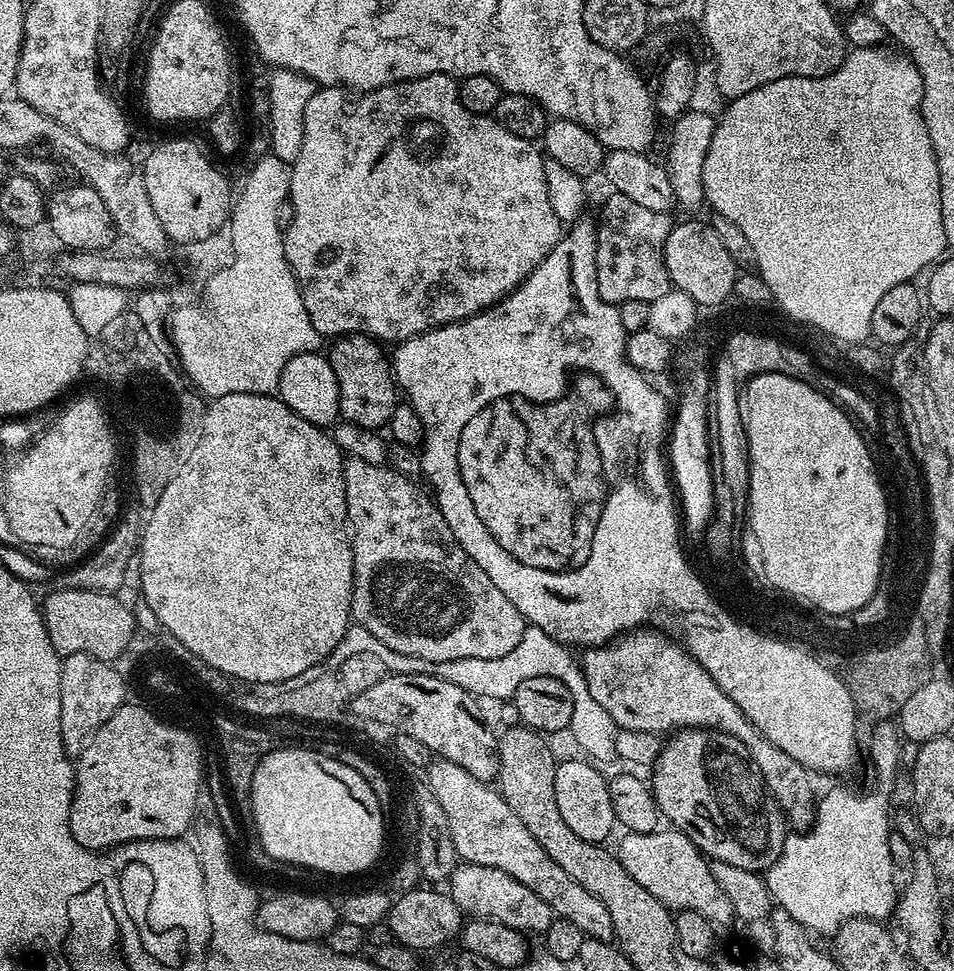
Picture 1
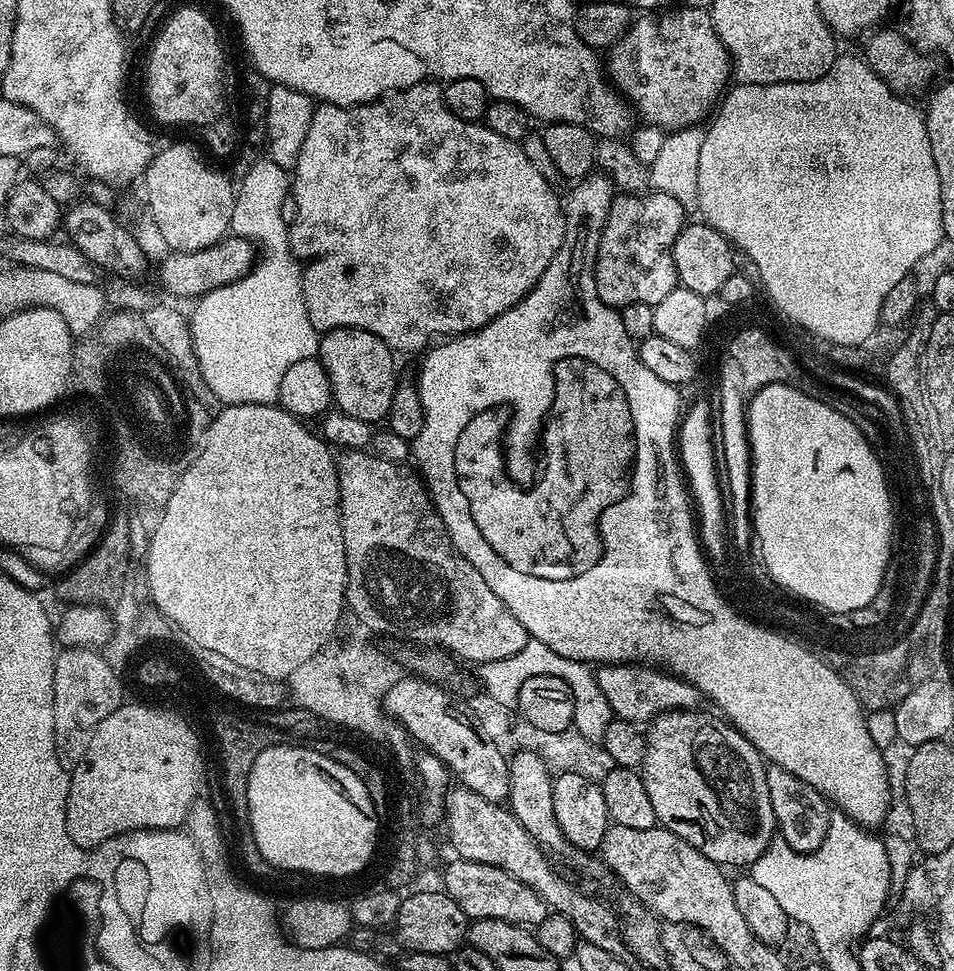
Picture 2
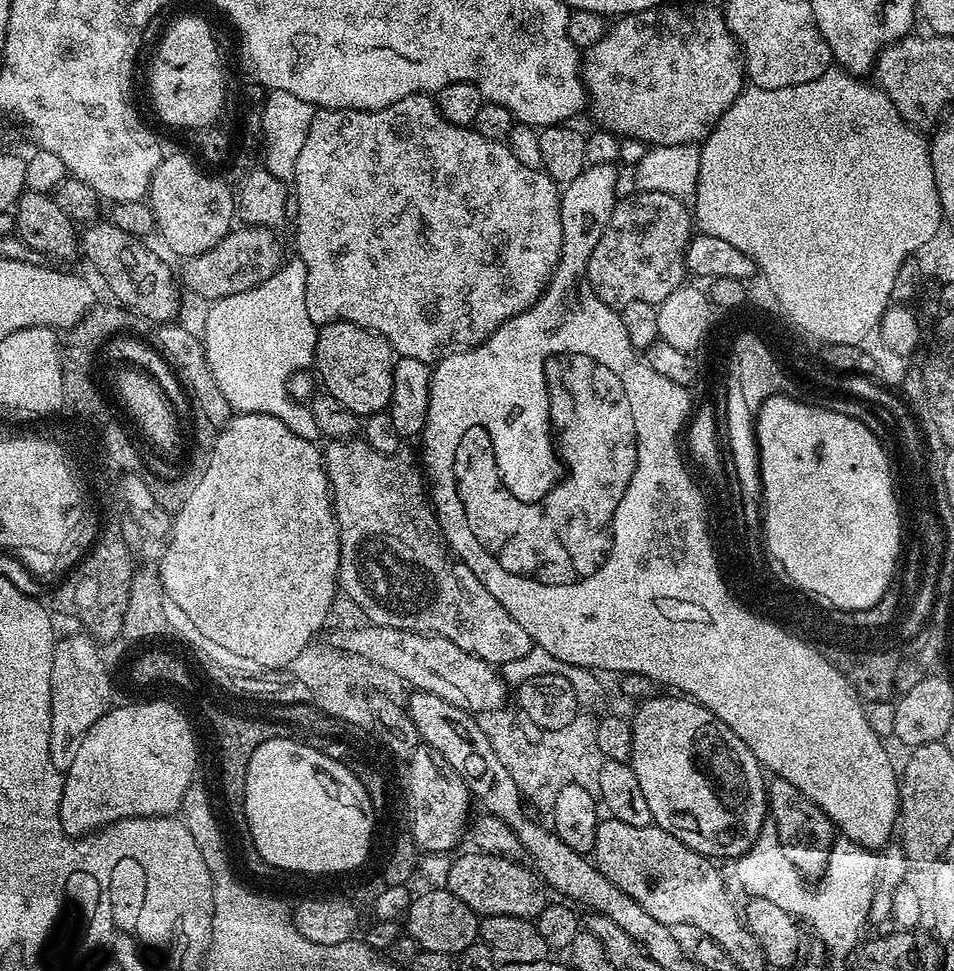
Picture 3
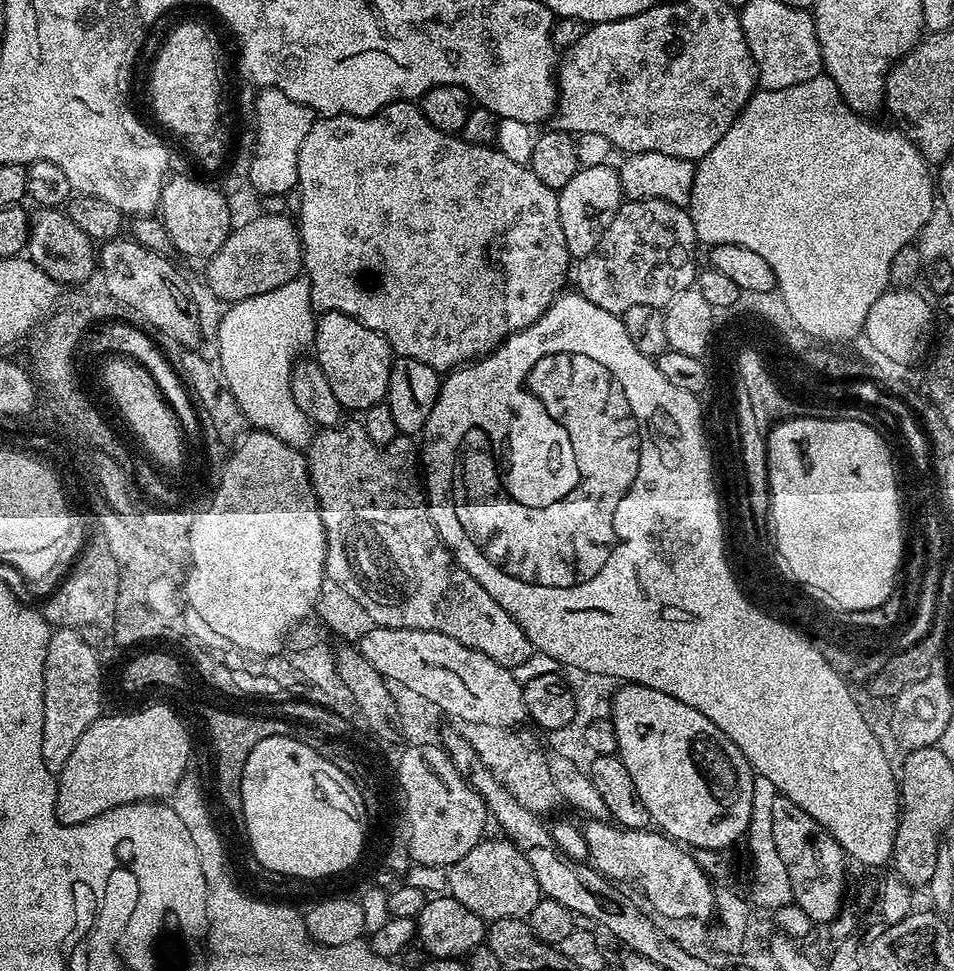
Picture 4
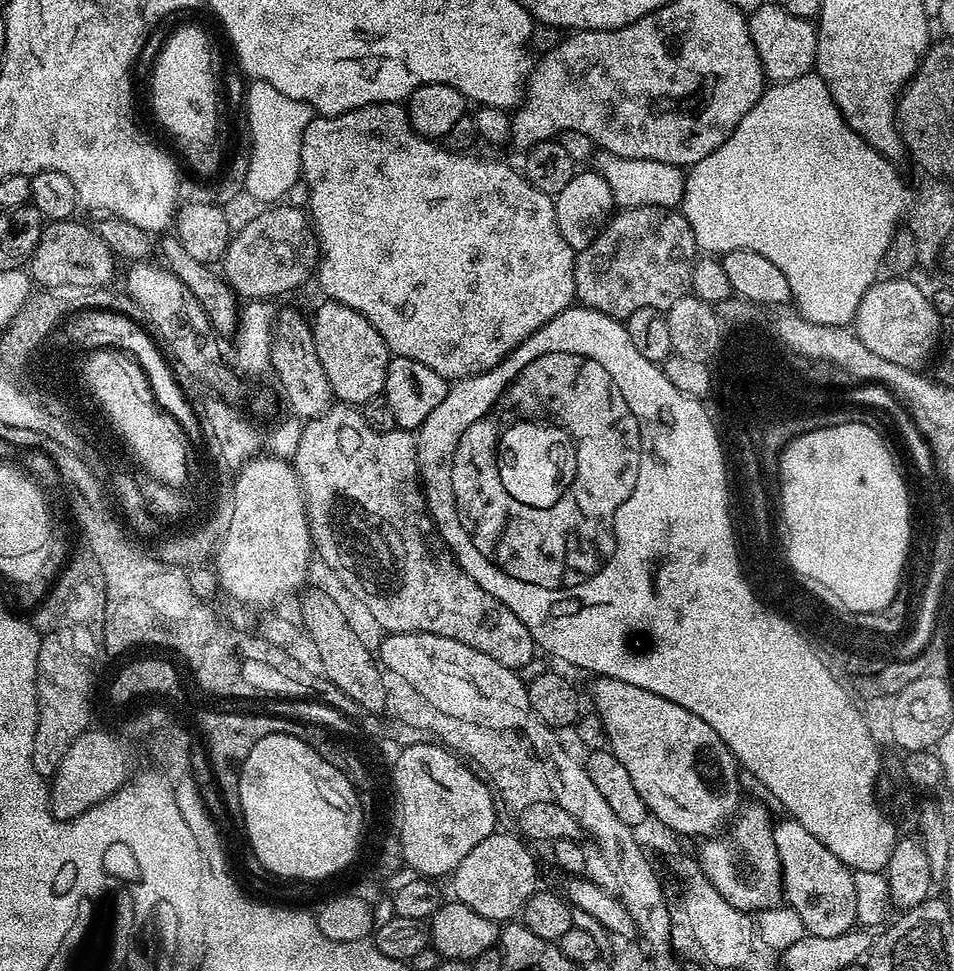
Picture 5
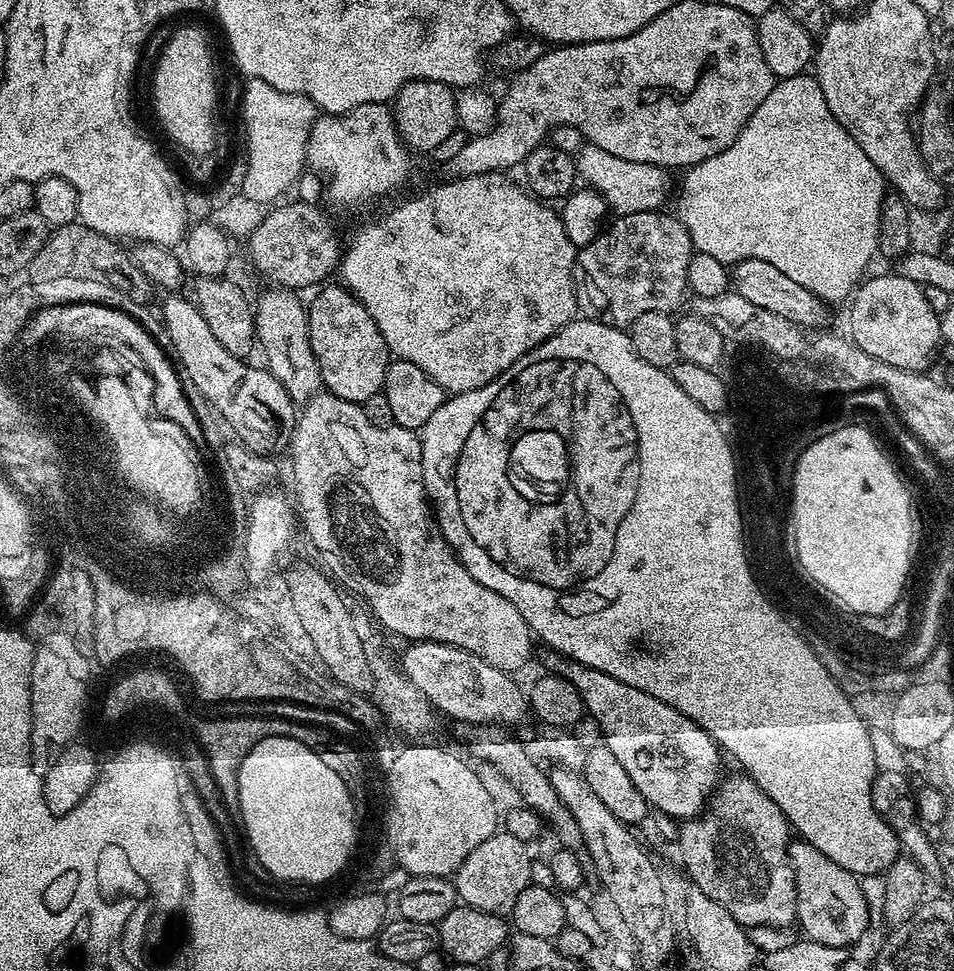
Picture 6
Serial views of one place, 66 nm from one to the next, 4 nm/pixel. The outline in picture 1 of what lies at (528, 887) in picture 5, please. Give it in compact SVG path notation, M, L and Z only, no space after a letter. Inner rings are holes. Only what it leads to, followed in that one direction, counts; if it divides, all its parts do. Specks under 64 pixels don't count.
M457 863L450 877L450 895L454 903L458 905L461 913L472 918L485 920L497 920L514 930L531 934L531 932L547 933L552 925L554 913L534 890L522 886L510 874L506 874L497 868L490 866L478 866L477 864Z

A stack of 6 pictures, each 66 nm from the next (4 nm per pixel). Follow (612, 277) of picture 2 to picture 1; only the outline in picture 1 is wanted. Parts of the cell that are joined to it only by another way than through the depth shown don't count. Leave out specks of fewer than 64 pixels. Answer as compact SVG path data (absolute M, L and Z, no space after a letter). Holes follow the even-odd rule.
M613 191L600 208L596 224L596 281L598 294L607 304L646 302L662 298L670 287L664 247L674 223L667 211L659 212Z

